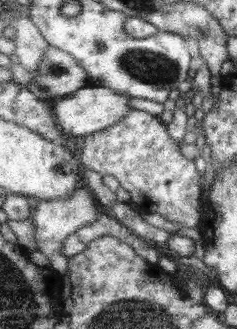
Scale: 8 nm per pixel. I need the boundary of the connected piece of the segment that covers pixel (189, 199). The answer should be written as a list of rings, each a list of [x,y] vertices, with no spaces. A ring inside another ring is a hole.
[[[141,109],[131,110],[121,122],[84,138],[84,150],[81,161],[86,168],[95,169],[103,175],[113,175],[121,182],[121,188],[129,191],[144,213],[161,213],[171,221],[177,221],[184,227],[198,227],[202,224],[201,199],[203,199],[203,177],[197,169],[196,159],[183,155],[182,143],[173,138],[170,124],[163,123],[161,116],[153,115]]]

